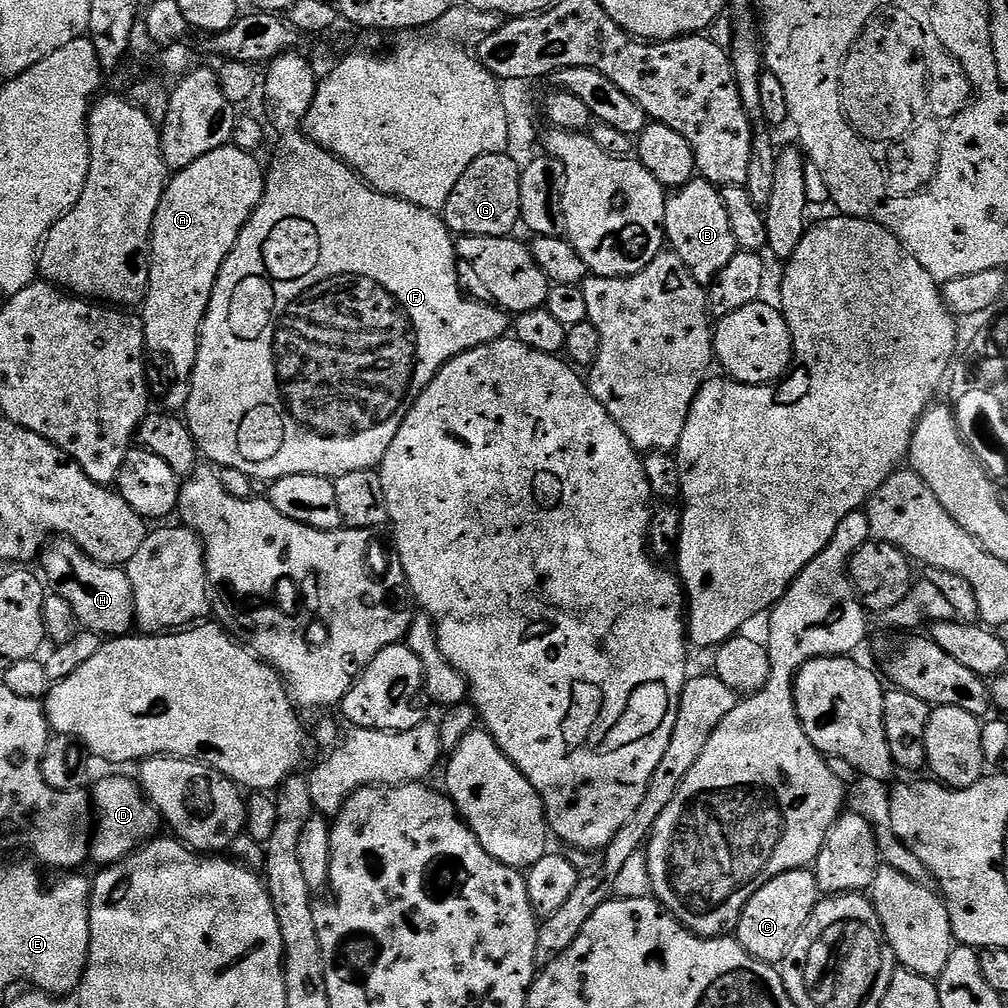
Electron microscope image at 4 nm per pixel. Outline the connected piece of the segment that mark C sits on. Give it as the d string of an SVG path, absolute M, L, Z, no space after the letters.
M798 868L786 874L778 874L778 878L766 882L766 886L762 886L762 890L758 890L754 898L746 902L734 929L735 939L754 958L773 966L779 965L821 899L815 871Z

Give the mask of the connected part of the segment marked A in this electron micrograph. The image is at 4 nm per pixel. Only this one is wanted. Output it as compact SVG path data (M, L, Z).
M229 142L210 154L202 154L190 166L179 169L169 179L162 202L154 214L152 227L152 261L148 264L148 293L144 295L142 319L144 322L144 346L147 355L160 367L160 376L168 387L168 397L163 407L169 413L180 414L188 407L188 389L200 345L200 328L210 306L212 291L224 259L234 250L234 242L242 234L246 222L256 212L264 197L265 165L255 160L247 148L237 148Z

